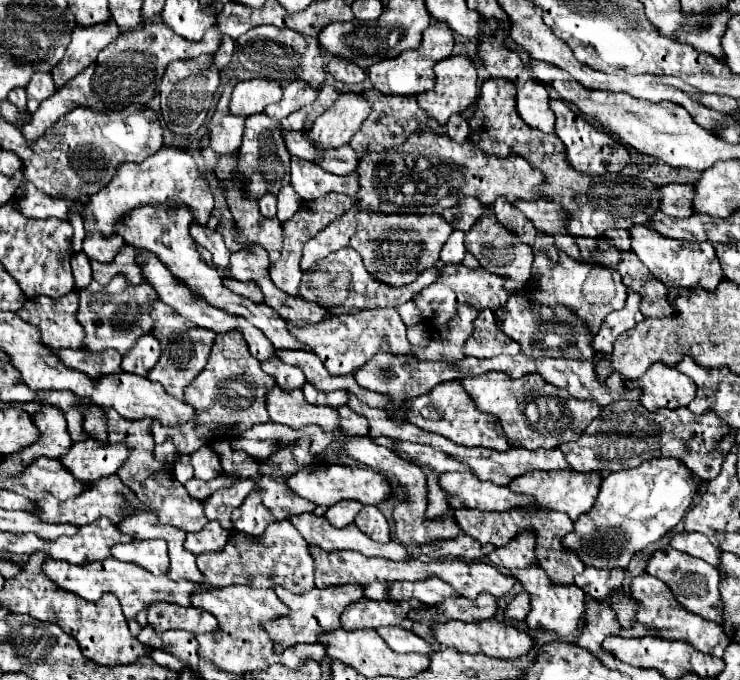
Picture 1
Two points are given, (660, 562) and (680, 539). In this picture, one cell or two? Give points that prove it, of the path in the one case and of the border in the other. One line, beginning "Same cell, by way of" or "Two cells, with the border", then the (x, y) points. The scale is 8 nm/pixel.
Two cells, with the border (670, 545), (676, 548), (676, 550), (681, 550), (686, 552), (686, 554), (701, 558), (708, 562), (708, 564), (718, 568)

